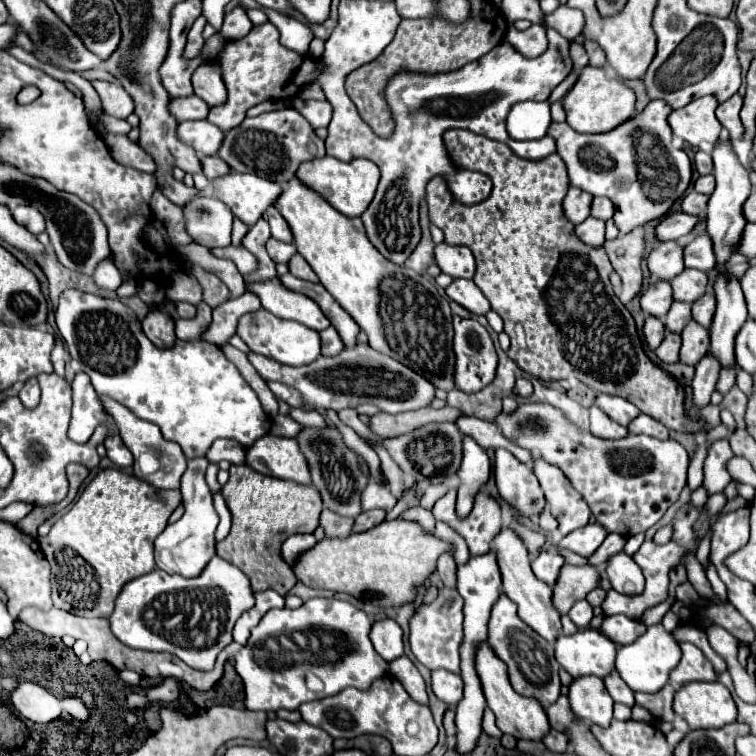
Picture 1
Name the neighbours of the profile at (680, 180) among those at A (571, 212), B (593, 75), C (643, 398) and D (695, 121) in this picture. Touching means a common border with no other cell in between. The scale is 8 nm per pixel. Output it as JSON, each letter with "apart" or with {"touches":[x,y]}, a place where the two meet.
{"A":{"touches":[582,190]},"B":{"touches":[599,132]},"C":{"touches":[565,168]},"D":{"touches":[668,123]}}

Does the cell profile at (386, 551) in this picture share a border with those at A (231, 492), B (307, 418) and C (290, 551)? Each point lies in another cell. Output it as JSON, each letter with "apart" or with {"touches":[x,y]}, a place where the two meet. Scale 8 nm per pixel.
{"A":{"touches":[293,573]},"B":"apart","C":{"touches":[303,552]}}

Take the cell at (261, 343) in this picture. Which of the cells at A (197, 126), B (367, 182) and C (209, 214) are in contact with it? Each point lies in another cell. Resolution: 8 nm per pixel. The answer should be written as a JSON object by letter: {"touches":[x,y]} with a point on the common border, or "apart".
{"A":"apart","B":"apart","C":"apart"}

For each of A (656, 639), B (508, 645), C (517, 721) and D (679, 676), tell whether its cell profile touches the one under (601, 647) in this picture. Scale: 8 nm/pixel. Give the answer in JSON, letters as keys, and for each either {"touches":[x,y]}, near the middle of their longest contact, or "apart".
{"A":{"touches":[615,657]},"B":{"touches":[555,657]},"C":"apart","D":"apart"}

